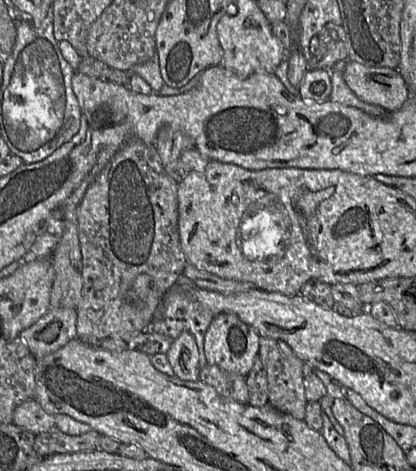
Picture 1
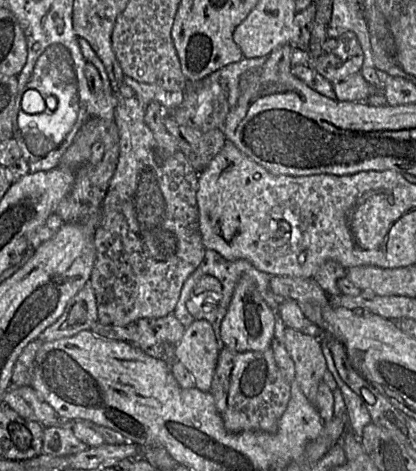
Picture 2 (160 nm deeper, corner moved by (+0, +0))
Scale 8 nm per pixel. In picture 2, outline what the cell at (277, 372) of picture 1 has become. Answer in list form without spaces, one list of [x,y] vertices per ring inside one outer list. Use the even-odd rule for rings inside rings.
[[[286,328],[284,346],[294,362],[295,378],[307,399],[316,406],[319,383],[327,371],[322,340],[316,335]]]

